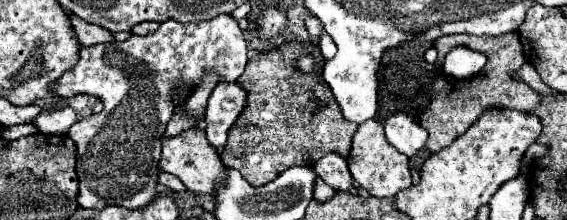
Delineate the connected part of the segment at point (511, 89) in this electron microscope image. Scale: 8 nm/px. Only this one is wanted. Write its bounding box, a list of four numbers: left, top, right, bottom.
[420,34,542,152]

